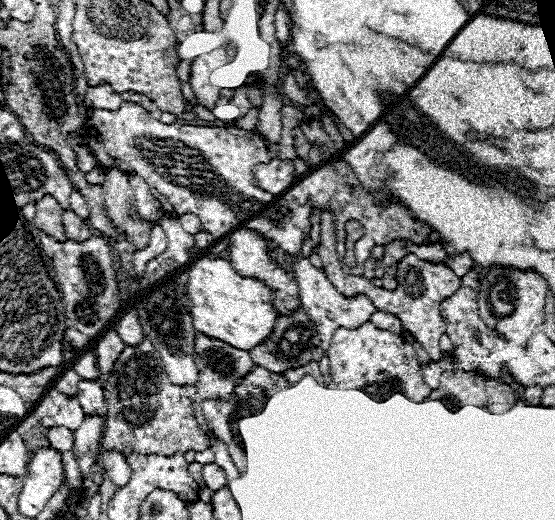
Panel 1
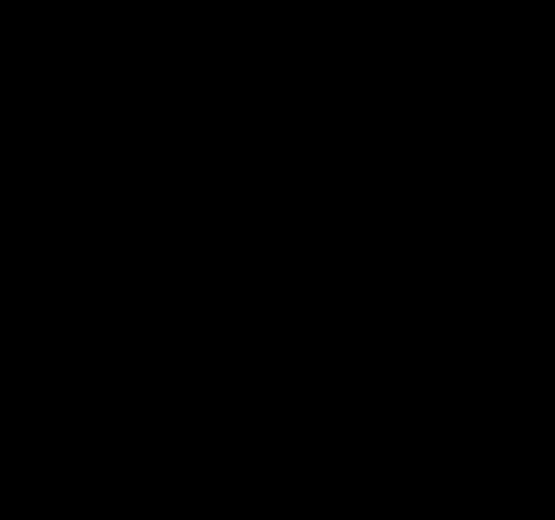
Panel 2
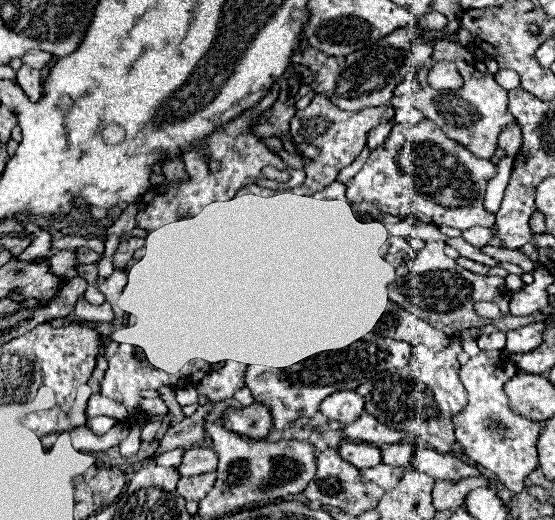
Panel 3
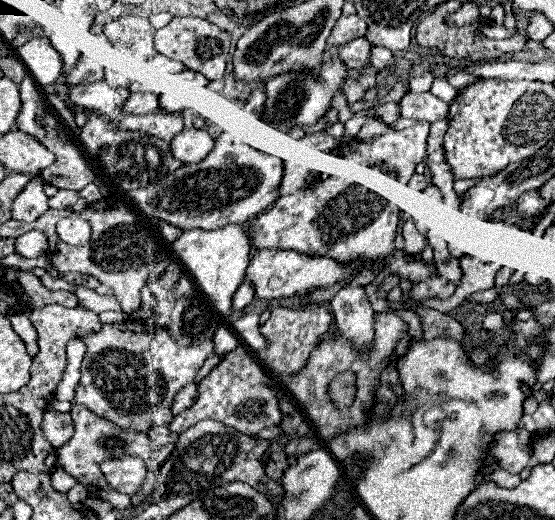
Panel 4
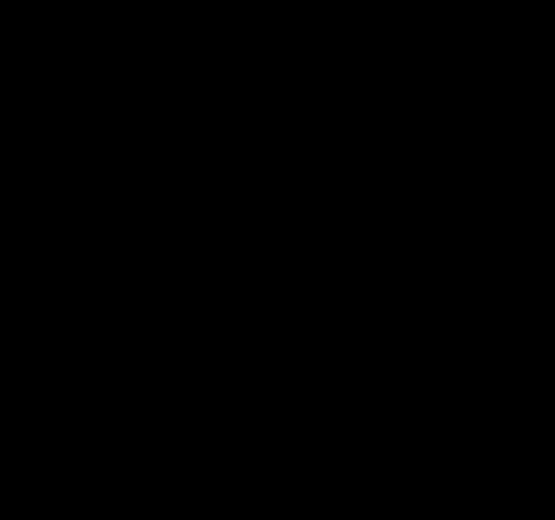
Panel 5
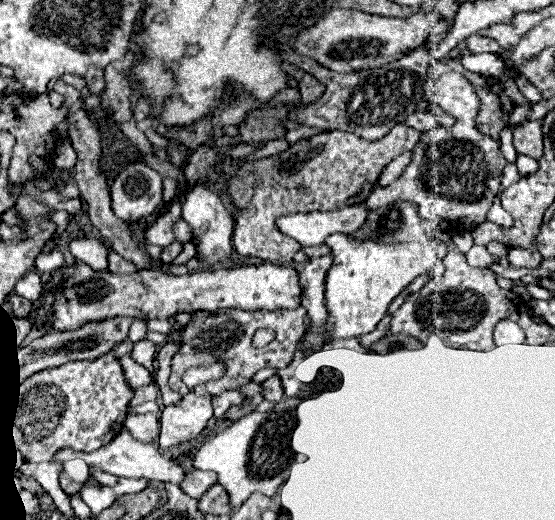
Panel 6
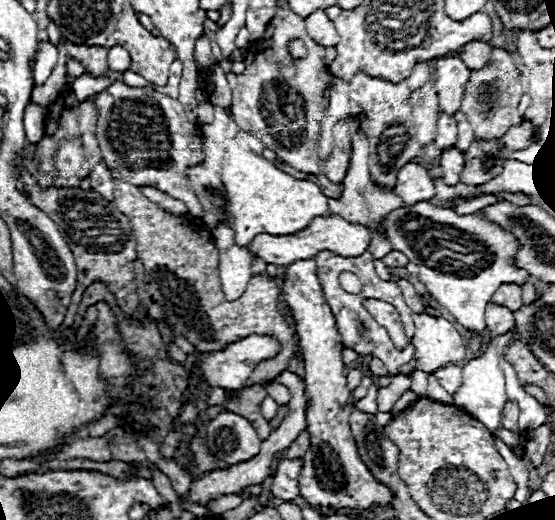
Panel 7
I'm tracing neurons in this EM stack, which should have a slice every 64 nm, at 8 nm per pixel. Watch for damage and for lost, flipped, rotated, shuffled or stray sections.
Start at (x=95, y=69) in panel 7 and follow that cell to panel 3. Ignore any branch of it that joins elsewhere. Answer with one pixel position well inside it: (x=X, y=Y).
(x=511, y=142)

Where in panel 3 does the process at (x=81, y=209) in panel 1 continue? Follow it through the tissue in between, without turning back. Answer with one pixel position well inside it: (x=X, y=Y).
(x=172, y=459)

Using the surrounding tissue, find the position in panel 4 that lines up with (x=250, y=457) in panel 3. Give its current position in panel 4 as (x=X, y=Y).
(x=293, y=63)

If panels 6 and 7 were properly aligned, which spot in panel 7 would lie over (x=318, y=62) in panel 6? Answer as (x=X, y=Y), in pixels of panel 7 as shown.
(x=72, y=285)

